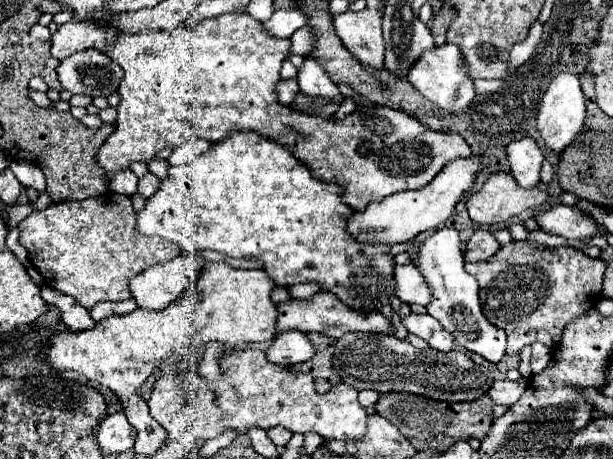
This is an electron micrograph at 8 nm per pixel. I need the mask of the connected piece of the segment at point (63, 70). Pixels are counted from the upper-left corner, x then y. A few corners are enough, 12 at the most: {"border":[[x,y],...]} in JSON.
{"border":[[96,49],[58,67],[64,89],[90,97],[116,93],[122,67]]}

